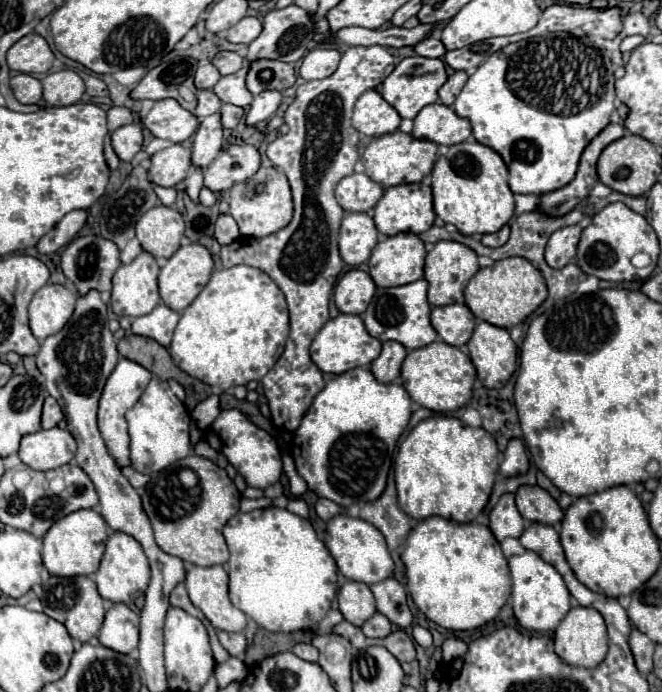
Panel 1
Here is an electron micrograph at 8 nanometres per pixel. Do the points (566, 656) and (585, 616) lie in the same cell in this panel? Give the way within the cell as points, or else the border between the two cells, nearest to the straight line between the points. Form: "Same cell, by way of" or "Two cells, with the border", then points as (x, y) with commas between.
Same cell, by way of (576, 634)

